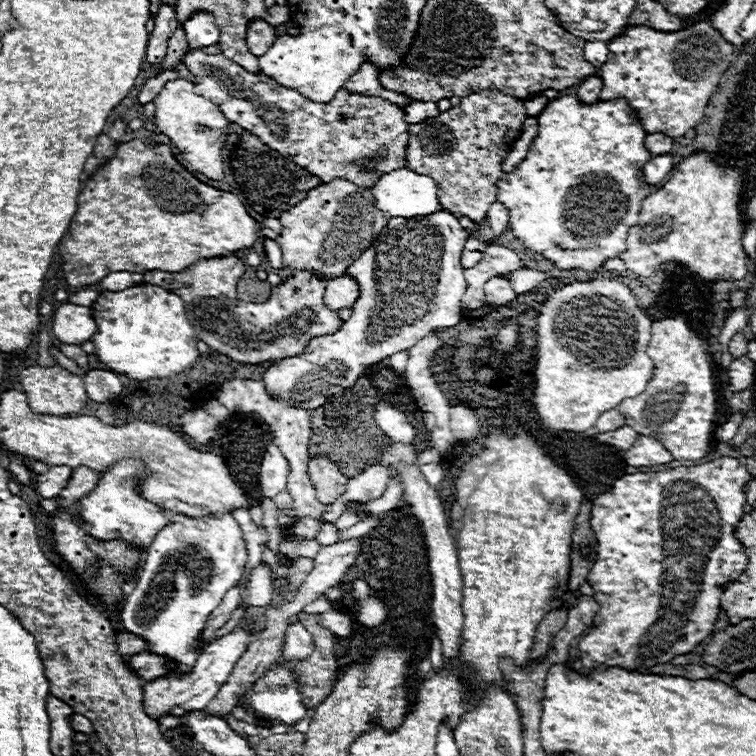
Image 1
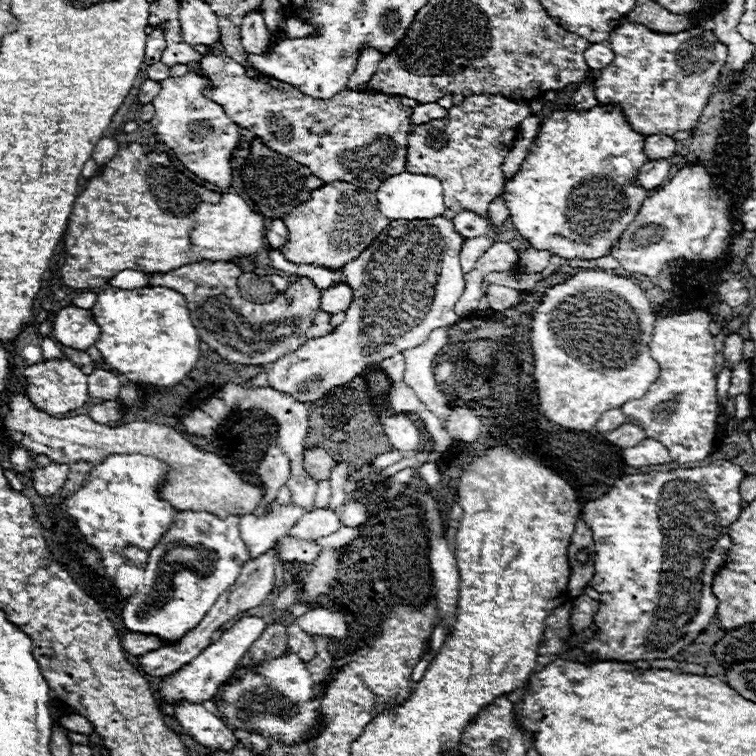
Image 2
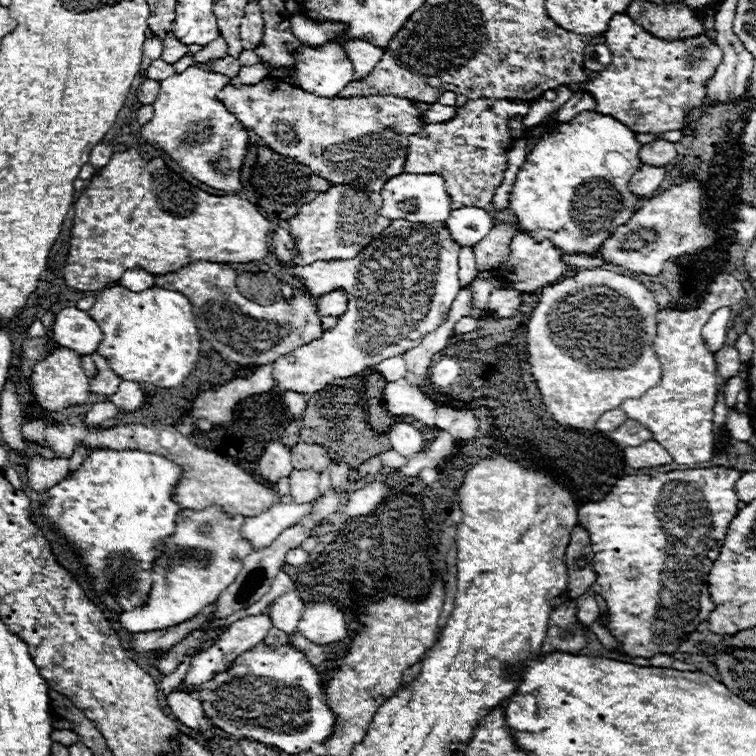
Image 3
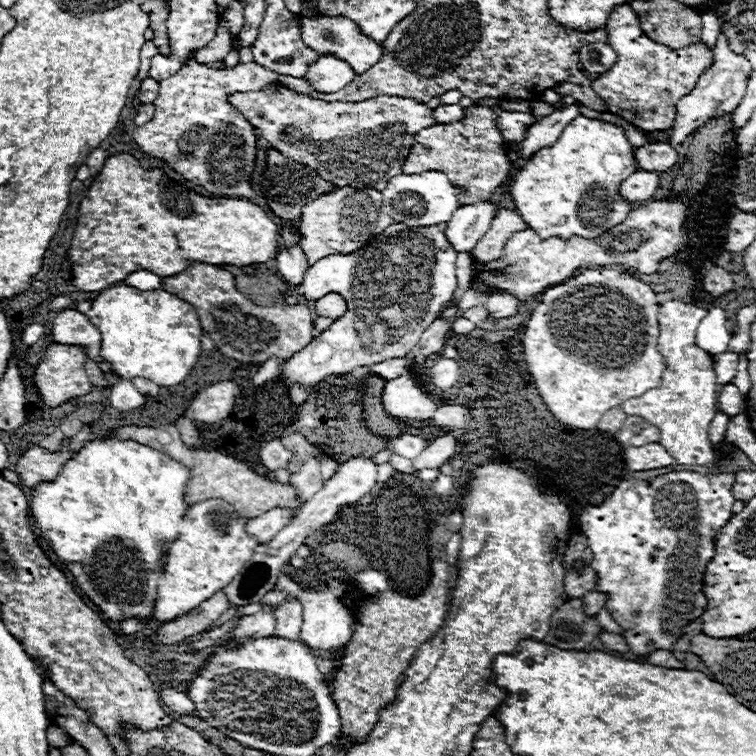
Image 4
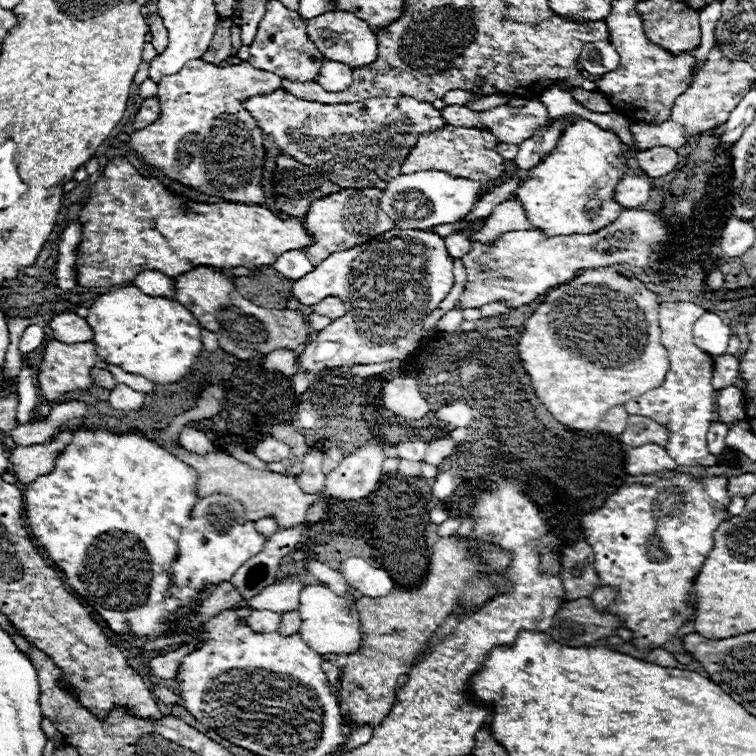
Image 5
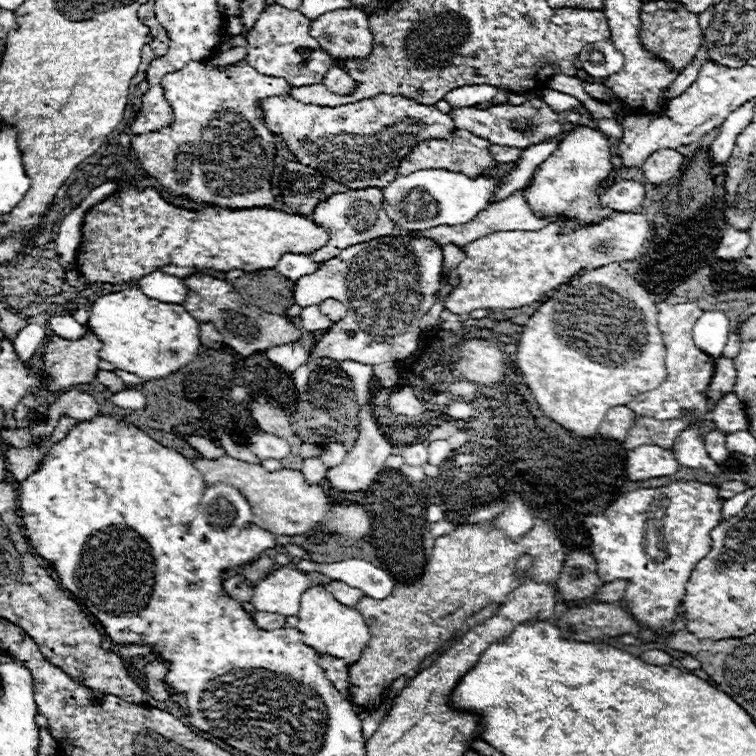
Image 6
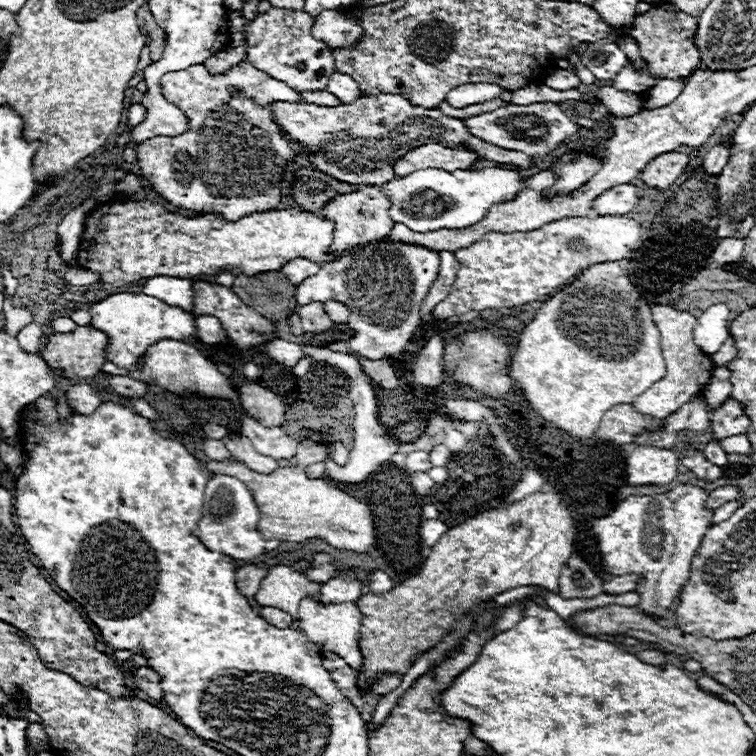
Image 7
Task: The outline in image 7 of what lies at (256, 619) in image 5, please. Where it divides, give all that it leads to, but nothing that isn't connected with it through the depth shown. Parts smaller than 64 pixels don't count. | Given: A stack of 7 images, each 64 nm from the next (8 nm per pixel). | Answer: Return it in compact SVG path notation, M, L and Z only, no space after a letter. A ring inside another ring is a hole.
M262 608L260 618L266 620L270 626L278 626L278 628L288 628L292 624L292 616L282 612L282 610L274 610L274 608Z

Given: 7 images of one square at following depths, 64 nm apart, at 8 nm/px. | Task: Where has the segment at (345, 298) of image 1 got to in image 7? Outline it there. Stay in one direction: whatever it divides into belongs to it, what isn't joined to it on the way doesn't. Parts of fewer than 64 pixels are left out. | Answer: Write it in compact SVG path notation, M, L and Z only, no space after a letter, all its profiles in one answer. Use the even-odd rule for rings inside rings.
M328 300L324 304L324 310L330 316L330 320L338 322L338 324L344 324L348 320L348 316L350 316L350 310L342 302L334 302L334 300Z

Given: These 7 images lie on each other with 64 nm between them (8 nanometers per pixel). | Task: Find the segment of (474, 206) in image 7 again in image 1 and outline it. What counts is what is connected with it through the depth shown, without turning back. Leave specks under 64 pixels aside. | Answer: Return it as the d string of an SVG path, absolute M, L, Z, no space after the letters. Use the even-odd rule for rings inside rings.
M408 168L382 174L370 192L376 208L382 210L386 218L426 216L442 208L436 196L436 182Z

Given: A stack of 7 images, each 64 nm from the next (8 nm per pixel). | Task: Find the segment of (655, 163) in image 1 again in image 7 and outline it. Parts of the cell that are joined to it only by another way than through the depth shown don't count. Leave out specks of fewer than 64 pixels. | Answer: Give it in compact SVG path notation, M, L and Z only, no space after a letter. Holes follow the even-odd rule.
M618 184L604 194L600 194L594 202L592 208L596 214L606 216L606 214L628 214L638 206L638 186L634 184Z

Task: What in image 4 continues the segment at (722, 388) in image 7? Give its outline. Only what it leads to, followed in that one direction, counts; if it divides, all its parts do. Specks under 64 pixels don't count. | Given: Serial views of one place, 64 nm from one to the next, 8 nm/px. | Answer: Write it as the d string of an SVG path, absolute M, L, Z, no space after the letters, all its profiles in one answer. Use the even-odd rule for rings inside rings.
M722 352L722 354L714 354L714 370L718 374L718 384L726 384L736 376L736 368L738 368L738 354L734 352Z

